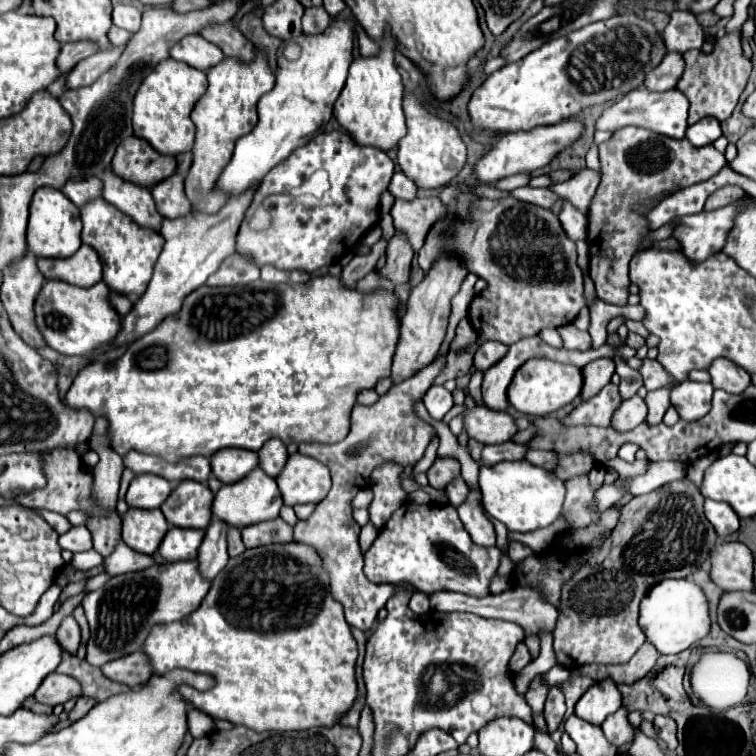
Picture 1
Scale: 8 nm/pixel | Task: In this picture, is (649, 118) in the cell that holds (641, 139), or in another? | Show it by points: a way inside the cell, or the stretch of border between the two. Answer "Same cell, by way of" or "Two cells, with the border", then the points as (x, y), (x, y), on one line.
Two cells, with the border (613, 133), (626, 126), (641, 126), (656, 134), (663, 134), (673, 139), (681, 140), (685, 137)

